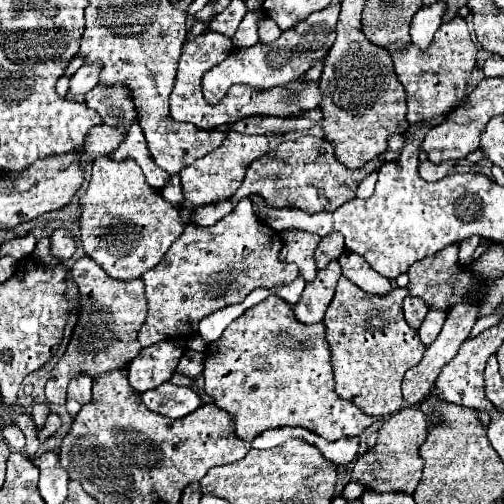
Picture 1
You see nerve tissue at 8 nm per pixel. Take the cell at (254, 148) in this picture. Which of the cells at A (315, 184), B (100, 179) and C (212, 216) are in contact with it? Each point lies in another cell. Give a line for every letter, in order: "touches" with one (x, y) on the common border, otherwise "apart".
A: touches (246, 171)
B: touches (181, 216)
C: touches (205, 204)

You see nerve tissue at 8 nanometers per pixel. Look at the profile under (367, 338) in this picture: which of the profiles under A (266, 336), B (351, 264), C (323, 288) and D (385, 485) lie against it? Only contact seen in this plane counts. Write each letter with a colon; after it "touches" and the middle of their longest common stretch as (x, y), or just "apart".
A: touches (334, 377)
B: touches (363, 288)
C: touches (332, 298)
D: touches (395, 412)

